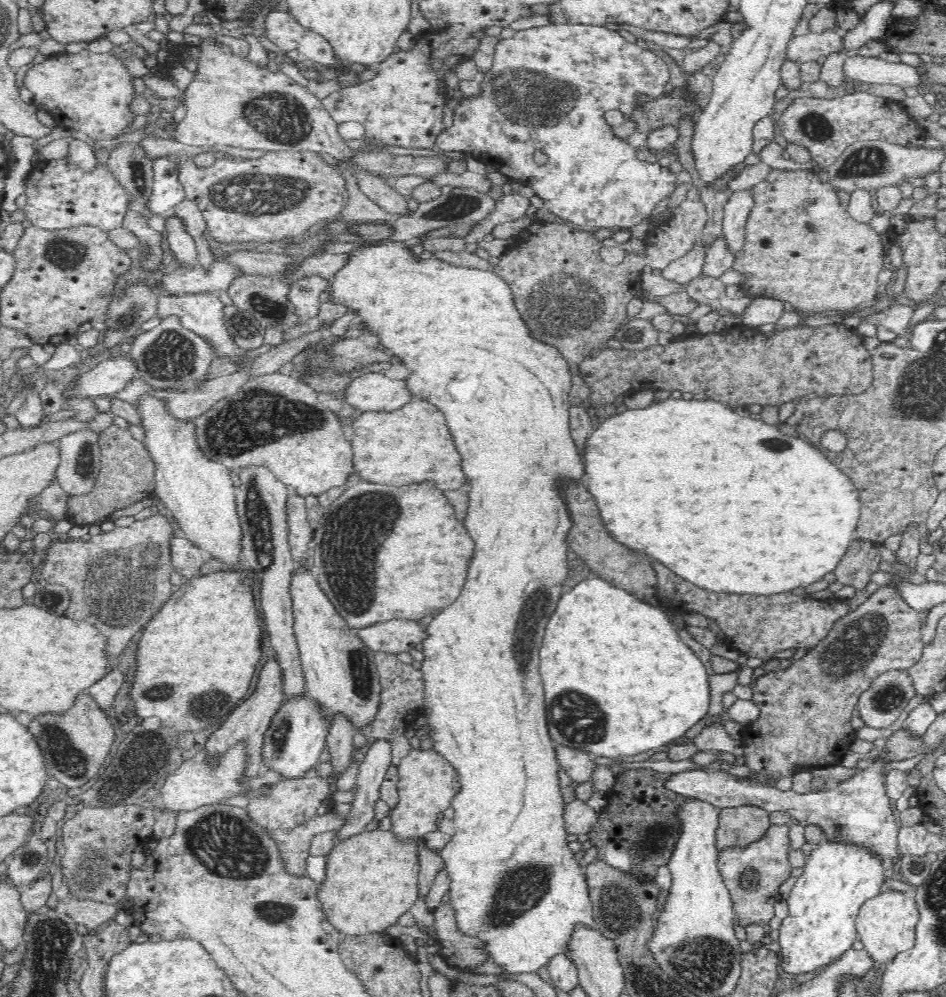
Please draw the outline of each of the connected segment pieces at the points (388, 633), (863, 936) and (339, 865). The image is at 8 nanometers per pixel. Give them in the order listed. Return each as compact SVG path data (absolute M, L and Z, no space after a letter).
M394 619L357 628L355 633L371 651L397 654L418 644L421 628L421 622Z
M884 887L876 896L867 897L858 906L854 919L856 938L862 941L863 947L870 953L876 965L887 963L895 952L913 945L918 919L919 909L911 892Z
M379 830L362 831L334 844L324 858L324 876L314 890L326 922L340 934L352 936L380 932L394 924L416 901L416 850L418 845L412 840L406 844L396 843L390 833Z

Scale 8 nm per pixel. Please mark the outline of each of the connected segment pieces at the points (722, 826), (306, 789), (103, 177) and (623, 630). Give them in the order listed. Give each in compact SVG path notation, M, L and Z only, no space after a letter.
M734 803L721 808L717 829L718 845L754 840L769 825L769 810L758 803Z
M313 772L302 773L296 776L285 776L282 780L274 782L273 791L270 796L265 799L256 799L250 802L250 812L257 822L263 825L264 828L270 830L276 828L289 829L298 822L304 822L304 819L312 814L316 814L319 810L317 806L326 799L330 798L330 791L327 786L327 780Z
M39 160L24 180L24 218L38 228L60 229L88 225L105 231L123 226L121 216L125 208L125 194L112 178L110 171L98 168L94 172L82 172L68 160Z
M599 576L578 580L570 588L567 588L566 592L561 592L553 611L547 616L546 624L544 624L542 631L542 640L539 640L538 647L538 668L543 682L547 725L552 735L552 740L560 744L578 745L578 747L594 753L595 756L616 758L618 756L635 755L650 749L660 749L666 742L680 738L688 730L688 726L696 724L702 718L702 714L706 712L709 702L706 667L698 659L694 651L680 639L678 633L659 608L650 606L644 601L639 601L627 590L613 585Z

